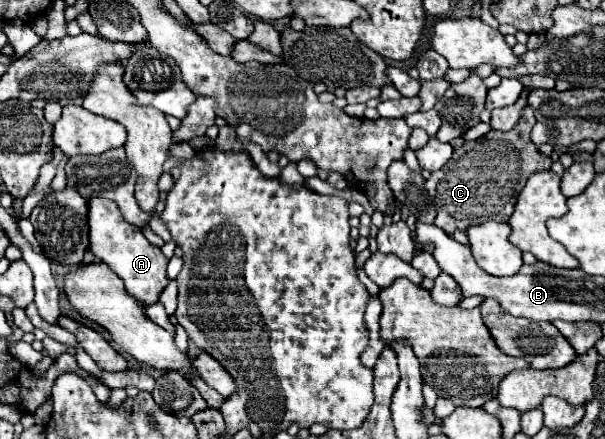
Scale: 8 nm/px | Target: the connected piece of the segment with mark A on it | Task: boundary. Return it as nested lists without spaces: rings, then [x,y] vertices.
[[[90,197],[88,199],[88,237],[90,237],[90,251],[104,261],[116,275],[122,277],[126,291],[140,303],[148,305],[158,301],[160,291],[166,287],[166,265],[168,259],[160,251],[160,247],[152,245],[140,229],[128,225],[128,221],[120,215],[116,203],[104,197]]]

